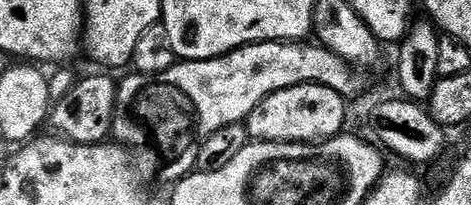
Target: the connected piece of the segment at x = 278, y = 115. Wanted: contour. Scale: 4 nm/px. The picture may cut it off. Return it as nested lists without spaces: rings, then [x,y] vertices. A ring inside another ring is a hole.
[[[305,82],[280,92],[272,92],[246,117],[246,133],[260,142],[323,142],[343,133],[347,99],[324,84]]]

